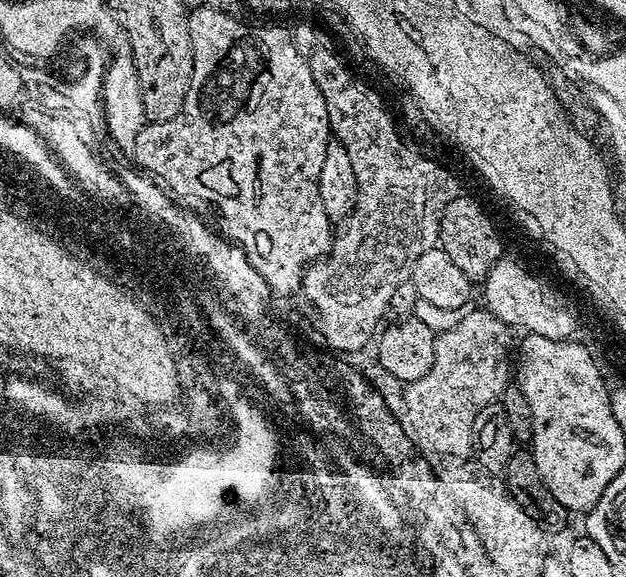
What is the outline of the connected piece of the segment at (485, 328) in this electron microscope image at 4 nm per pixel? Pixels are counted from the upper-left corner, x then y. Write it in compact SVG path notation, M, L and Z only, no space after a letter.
M481 308L475 314L462 318L447 334L437 335L437 354L432 368L420 380L409 383L406 390L408 426L419 439L423 438L432 449L446 458L466 458L476 450L476 431L484 411L506 390L510 382L510 349L514 338L505 321Z

